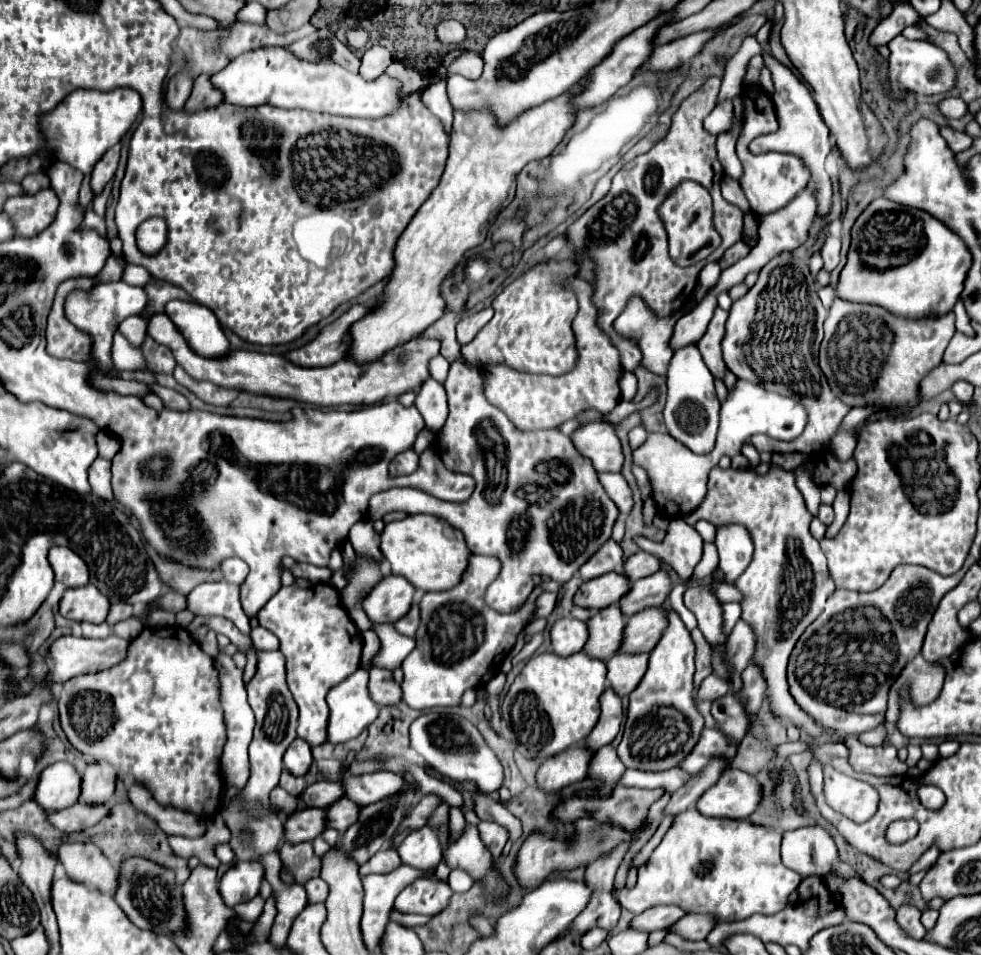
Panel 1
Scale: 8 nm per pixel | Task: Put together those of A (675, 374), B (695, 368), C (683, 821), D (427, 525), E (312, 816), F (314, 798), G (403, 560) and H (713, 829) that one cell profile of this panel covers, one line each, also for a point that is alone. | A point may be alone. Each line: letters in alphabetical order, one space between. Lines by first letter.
A B
C H
D G
E
F

